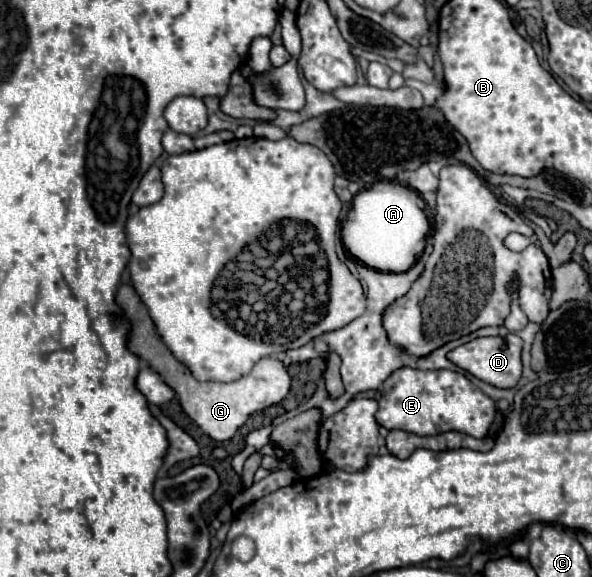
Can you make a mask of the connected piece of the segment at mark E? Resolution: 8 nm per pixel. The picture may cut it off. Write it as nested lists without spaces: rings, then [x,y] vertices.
[[[401,367],[385,379],[375,417],[385,429],[403,429],[415,435],[461,431],[473,437],[485,437],[495,417],[495,403],[461,372]]]

